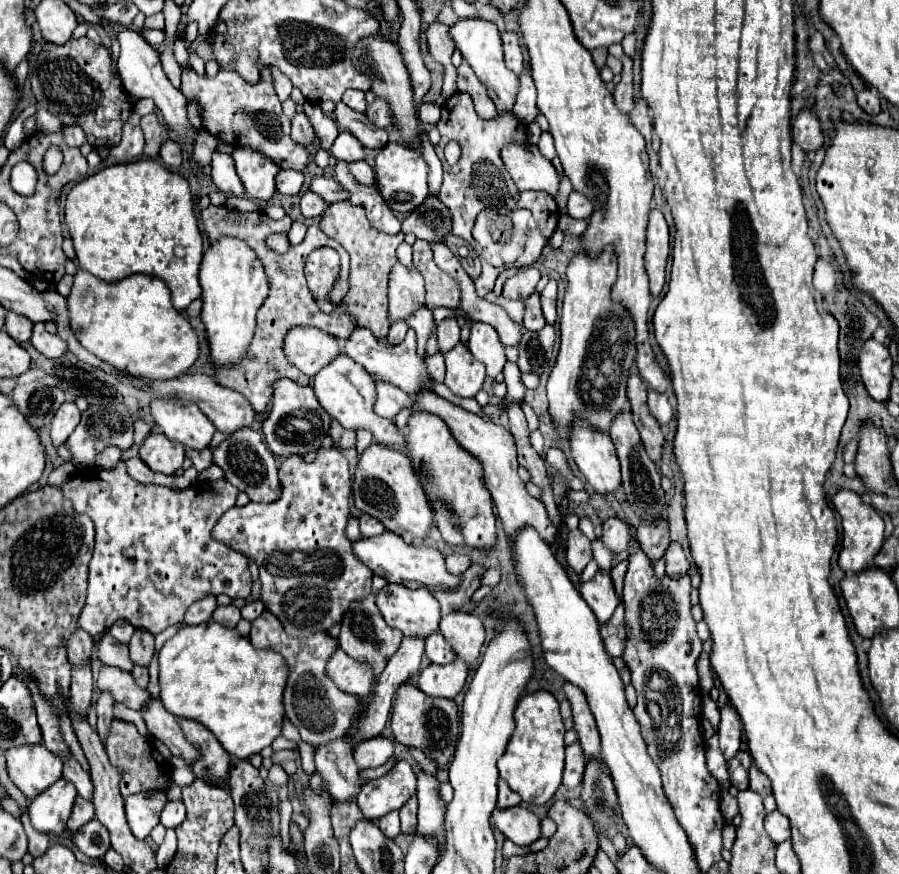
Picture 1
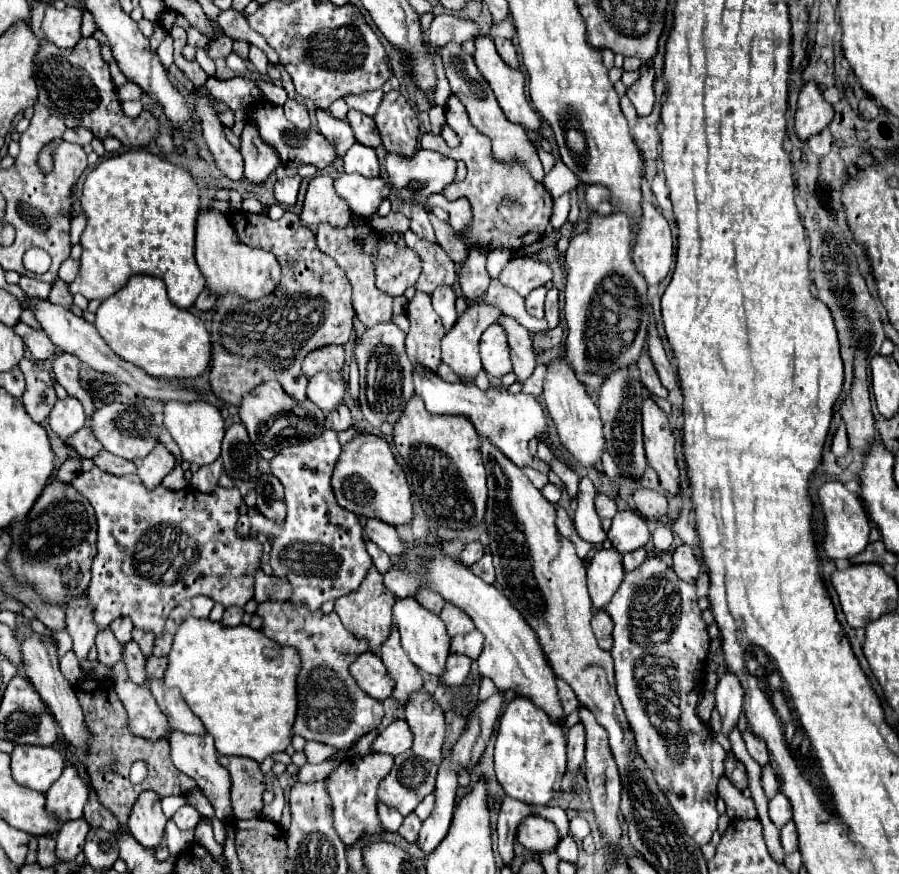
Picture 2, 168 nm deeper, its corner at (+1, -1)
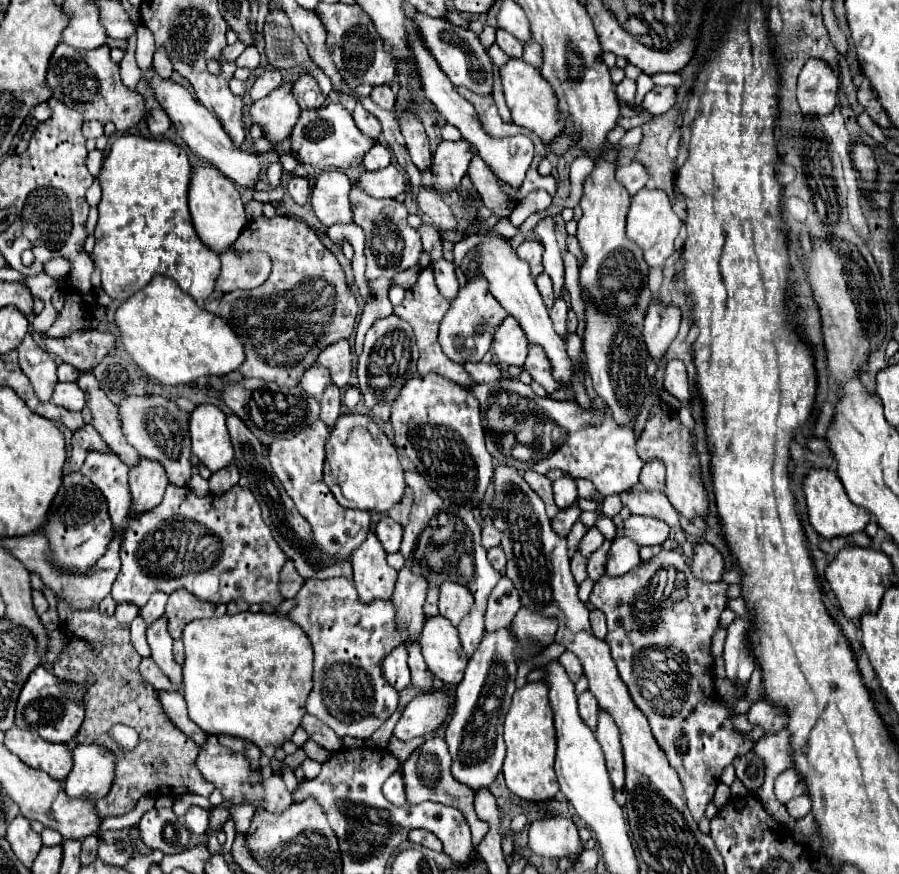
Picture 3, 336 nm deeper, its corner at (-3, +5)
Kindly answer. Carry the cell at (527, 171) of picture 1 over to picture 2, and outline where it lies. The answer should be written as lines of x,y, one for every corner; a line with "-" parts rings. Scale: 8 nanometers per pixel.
444,44
444,48
440,48
438,52
442,56
444,72
446,72
450,88
452,88
452,94
456,94
460,98
460,102
464,104
464,108
470,114
472,124
492,140
492,152
494,152
494,156
498,160
502,160
502,162
512,162
512,160
524,162
524,166
530,170
532,178
538,180
538,182
542,182
544,170
542,170
540,158
536,154
536,148
534,148
534,144
528,138
528,132
524,128
520,128
518,124
512,124
504,116
504,112
496,104
496,96
494,96
492,88
488,86
488,82
484,80
484,76
480,76
480,70
476,68
474,56
466,54
462,50
462,44

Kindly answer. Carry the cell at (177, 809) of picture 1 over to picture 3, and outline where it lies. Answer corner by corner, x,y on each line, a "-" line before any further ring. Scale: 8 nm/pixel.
190,806
186,812
186,828
190,834
204,834
206,826
208,826
208,810
200,808
200,806

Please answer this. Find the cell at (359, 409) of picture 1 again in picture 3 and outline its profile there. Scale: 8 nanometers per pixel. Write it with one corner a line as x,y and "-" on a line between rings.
312,366
304,372
300,384
308,394
312,394
314,398
320,398
324,394
324,390
332,384
332,378
324,366

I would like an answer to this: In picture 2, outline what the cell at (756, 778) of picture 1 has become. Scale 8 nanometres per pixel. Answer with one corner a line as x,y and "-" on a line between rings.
746,728
746,730
742,732
742,738
744,738
744,742
746,742
746,748
748,748
750,756
752,756
760,766
764,766
764,764
768,762
768,750
766,750
766,744
760,740
760,736
754,736
754,734
750,732
750,728

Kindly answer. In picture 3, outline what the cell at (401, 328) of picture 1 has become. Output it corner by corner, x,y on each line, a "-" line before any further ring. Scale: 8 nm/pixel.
390,314
386,318
380,318
372,324
372,328
366,332
364,350
358,360
358,388
362,394
362,400
366,408
374,408
376,404
394,404
396,396
404,388
404,384
418,376
418,350
414,342
412,328
408,322
398,318
396,314

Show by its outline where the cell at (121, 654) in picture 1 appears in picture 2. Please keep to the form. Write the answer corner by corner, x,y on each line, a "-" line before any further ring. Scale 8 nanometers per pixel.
128,642
124,646
124,664
128,668
128,676
134,684
144,686
146,684
146,656
140,652
140,646
136,642

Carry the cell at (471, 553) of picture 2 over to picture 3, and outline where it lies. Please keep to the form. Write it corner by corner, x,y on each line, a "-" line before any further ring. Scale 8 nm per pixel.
486,522
486,526
482,528
482,546
488,550
498,544
500,544
500,532
490,522

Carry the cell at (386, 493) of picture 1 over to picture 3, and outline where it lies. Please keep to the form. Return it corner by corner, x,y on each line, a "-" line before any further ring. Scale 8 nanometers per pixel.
344,414
332,428
326,446
324,482
344,508
388,512
400,504
406,482
394,444
380,432
376,422
362,414

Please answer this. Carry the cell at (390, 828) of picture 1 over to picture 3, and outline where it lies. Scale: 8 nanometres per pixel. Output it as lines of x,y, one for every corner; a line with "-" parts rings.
400,770
394,772
386,782
384,782
384,796
388,802
392,802
394,806
404,806
406,798
404,798
404,782
400,778

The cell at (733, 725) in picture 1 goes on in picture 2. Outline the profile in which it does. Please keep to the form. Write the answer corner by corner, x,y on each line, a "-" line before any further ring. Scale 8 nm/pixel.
726,670
726,674
720,678
716,688
716,708
722,716
722,734
728,736
730,730
738,724
738,716
742,710
744,700
744,688
740,680
734,676
734,672

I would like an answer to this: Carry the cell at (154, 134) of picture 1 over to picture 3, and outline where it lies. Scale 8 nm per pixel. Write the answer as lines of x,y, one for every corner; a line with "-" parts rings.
60,42
48,64
46,86
52,90
54,98
58,98
64,106
78,110
84,120
98,120
104,124
112,122
118,132
136,128
138,122
148,116
144,98
122,84
120,64
112,62
108,46
98,46
94,50
74,50
72,46

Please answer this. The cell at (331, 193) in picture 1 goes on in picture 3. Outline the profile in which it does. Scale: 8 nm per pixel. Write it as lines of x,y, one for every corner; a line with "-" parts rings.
390,164
384,170
376,172
362,172
356,180
356,186
364,190
370,198
396,198
400,192
406,190
406,174

